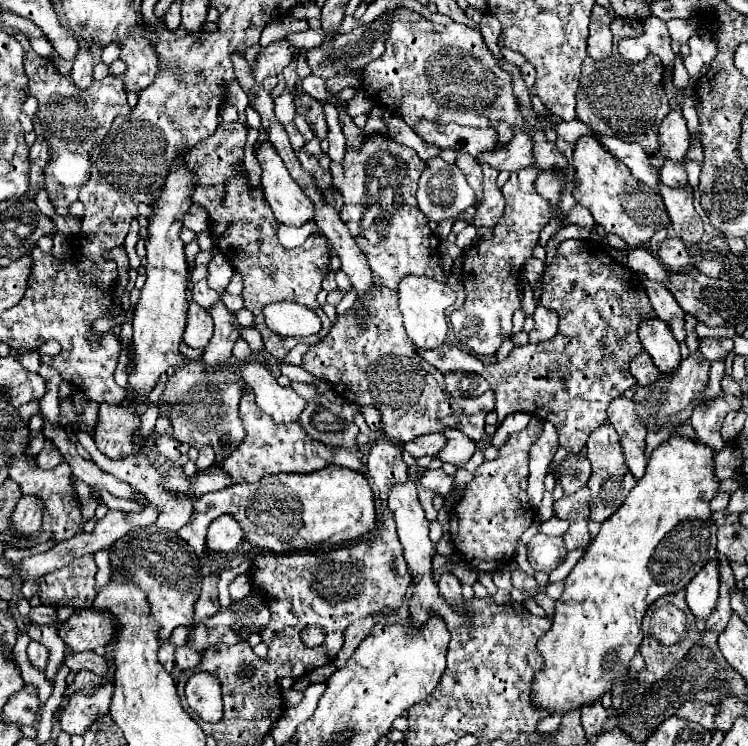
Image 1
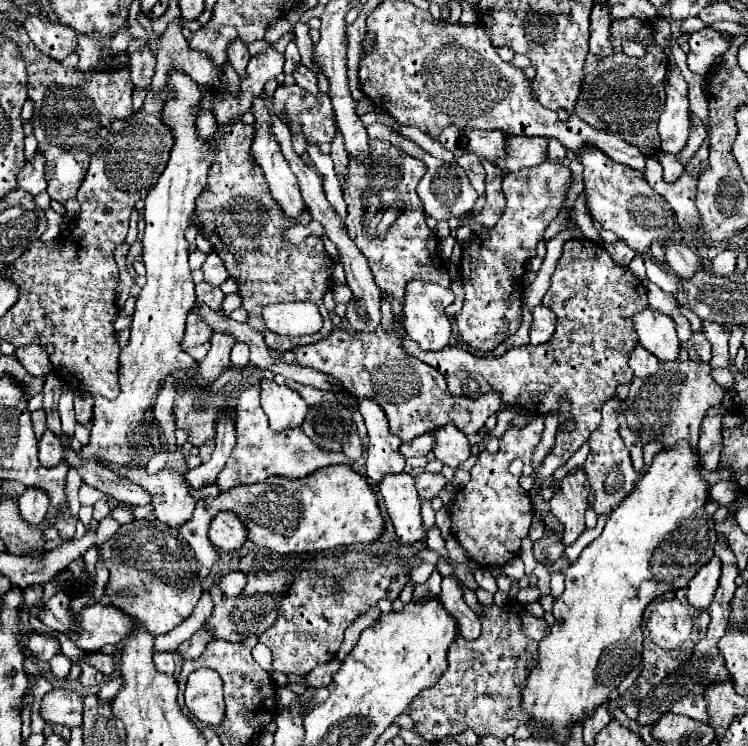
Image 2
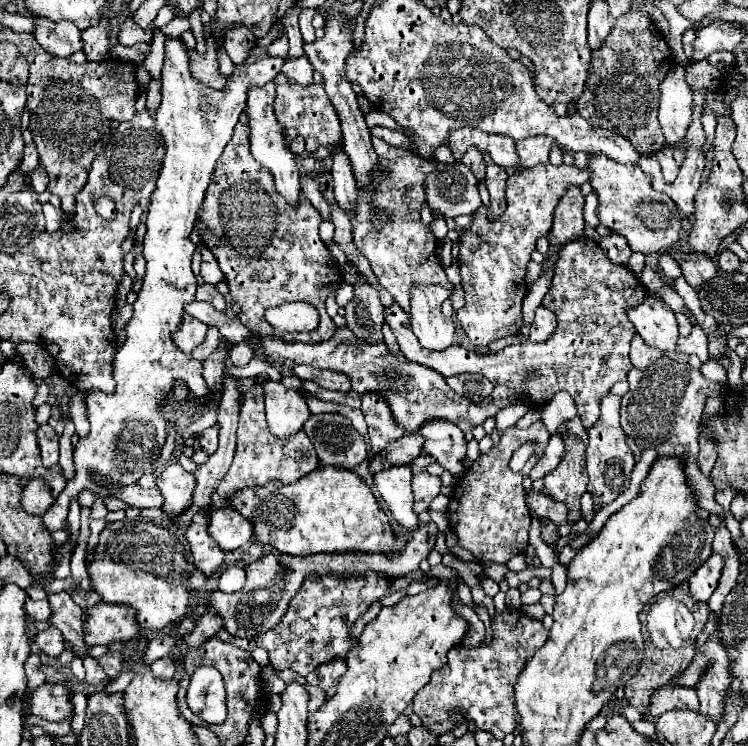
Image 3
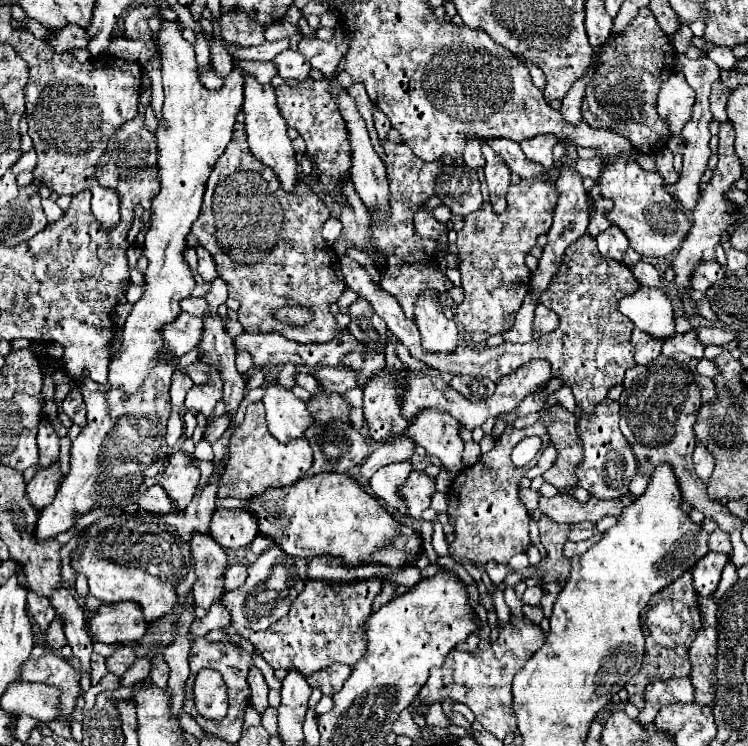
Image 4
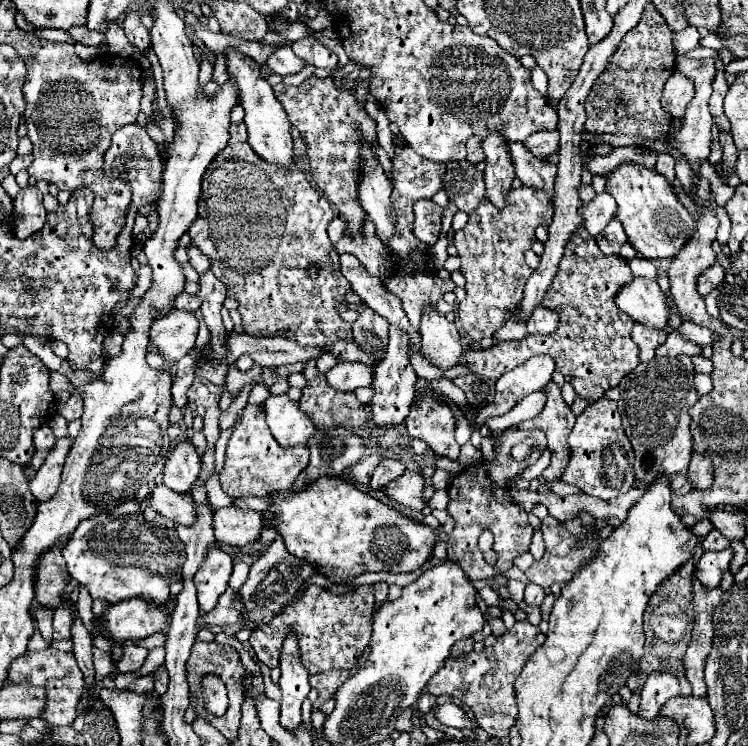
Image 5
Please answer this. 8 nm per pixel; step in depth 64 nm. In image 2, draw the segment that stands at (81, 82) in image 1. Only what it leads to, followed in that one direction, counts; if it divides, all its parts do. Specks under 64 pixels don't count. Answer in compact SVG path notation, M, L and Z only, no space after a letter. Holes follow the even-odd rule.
M80 34L78 36L78 48L76 48L80 62L76 68L80 70L96 70L98 62L100 62L100 52L102 52L102 40L96 36L88 36L88 34Z

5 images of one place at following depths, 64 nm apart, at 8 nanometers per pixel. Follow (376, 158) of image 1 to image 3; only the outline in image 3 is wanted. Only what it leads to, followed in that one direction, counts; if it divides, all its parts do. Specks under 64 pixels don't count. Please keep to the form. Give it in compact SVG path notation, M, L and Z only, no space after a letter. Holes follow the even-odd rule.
M372 138L374 150L380 158L378 166L378 192L360 192L354 226L354 244L370 260L374 274L382 288L398 302L398 306L408 314L410 292L420 282L436 282L448 286L448 278L438 260L438 242L426 230L420 220L420 208L426 202L424 180L436 170L436 160L424 160L406 148L396 148L386 144L382 138Z

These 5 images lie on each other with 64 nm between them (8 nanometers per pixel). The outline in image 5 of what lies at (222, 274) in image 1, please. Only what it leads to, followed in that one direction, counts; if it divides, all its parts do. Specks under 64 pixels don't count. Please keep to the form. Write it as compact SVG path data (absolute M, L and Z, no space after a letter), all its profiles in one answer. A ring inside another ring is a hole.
M194 244L188 246L188 258L190 258L192 268L194 268L198 274L202 274L202 272L206 272L206 270L210 268L210 262L208 262L206 256L202 254L202 250L200 250L198 246L194 246Z

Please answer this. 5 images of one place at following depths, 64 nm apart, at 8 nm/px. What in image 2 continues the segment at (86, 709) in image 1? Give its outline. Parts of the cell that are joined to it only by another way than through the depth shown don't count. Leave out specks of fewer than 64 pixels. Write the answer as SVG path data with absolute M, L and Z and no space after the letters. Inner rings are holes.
M116 676L116 678L108 680L108 682L104 682L104 686L98 690L98 698L100 698L102 702L112 700L120 688L124 688L124 680L120 680L120 676ZM52 688L40 704L40 714L46 722L78 726L82 724L82 698L80 694L64 688Z

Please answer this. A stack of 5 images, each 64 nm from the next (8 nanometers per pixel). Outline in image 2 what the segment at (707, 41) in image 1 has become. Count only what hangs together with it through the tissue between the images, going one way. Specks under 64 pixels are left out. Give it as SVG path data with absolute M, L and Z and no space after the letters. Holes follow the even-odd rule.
M714 28L698 30L690 36L690 54L688 54L688 66L692 72L700 74L708 66L712 66L712 58L722 56L728 48L728 42L732 36L722 38L722 34Z

